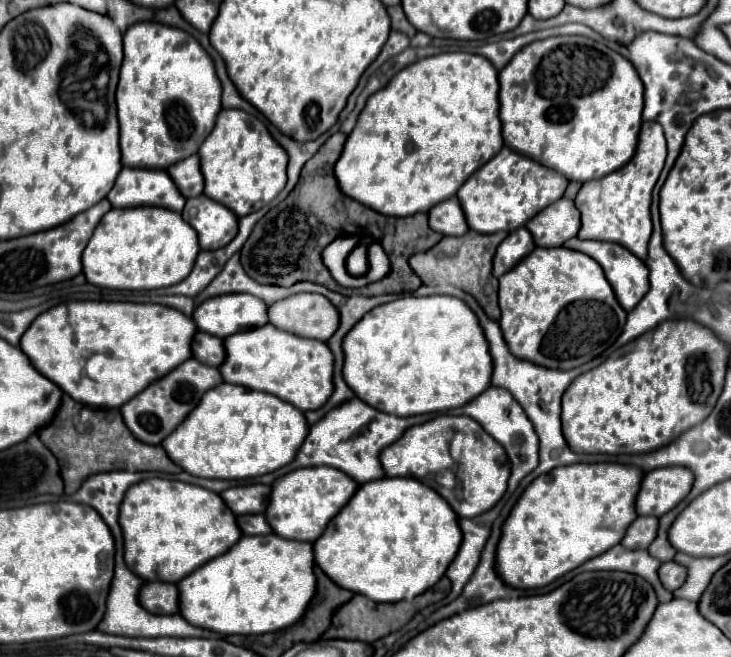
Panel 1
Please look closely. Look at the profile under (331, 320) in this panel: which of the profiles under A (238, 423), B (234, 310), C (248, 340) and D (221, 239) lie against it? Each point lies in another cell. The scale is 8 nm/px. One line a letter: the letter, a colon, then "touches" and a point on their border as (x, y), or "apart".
A: apart
B: touches (267, 314)
C: touches (295, 333)
D: apart

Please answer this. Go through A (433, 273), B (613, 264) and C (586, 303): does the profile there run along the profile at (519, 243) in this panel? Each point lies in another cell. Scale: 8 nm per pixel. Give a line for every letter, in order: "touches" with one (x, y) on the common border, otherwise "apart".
A: touches (494, 256)
B: apart
C: touches (517, 263)

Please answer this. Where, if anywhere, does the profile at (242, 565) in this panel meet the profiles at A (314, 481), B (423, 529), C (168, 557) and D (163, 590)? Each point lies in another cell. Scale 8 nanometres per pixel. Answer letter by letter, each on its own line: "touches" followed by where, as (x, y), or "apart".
A: touches (292, 538)
B: touches (314, 554)
C: touches (210, 560)
D: touches (178, 598)

